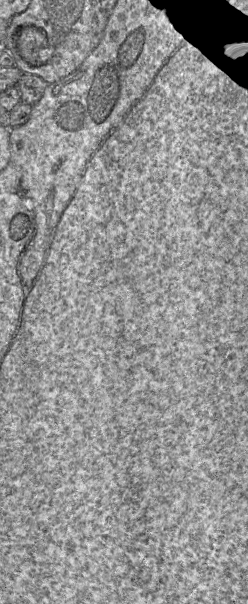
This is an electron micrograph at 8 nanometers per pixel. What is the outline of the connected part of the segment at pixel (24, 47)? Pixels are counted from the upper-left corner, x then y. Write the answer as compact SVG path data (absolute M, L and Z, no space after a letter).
M36 26L21 28L17 44L22 57L34 66L45 64L54 54L54 47L49 43L45 31Z

